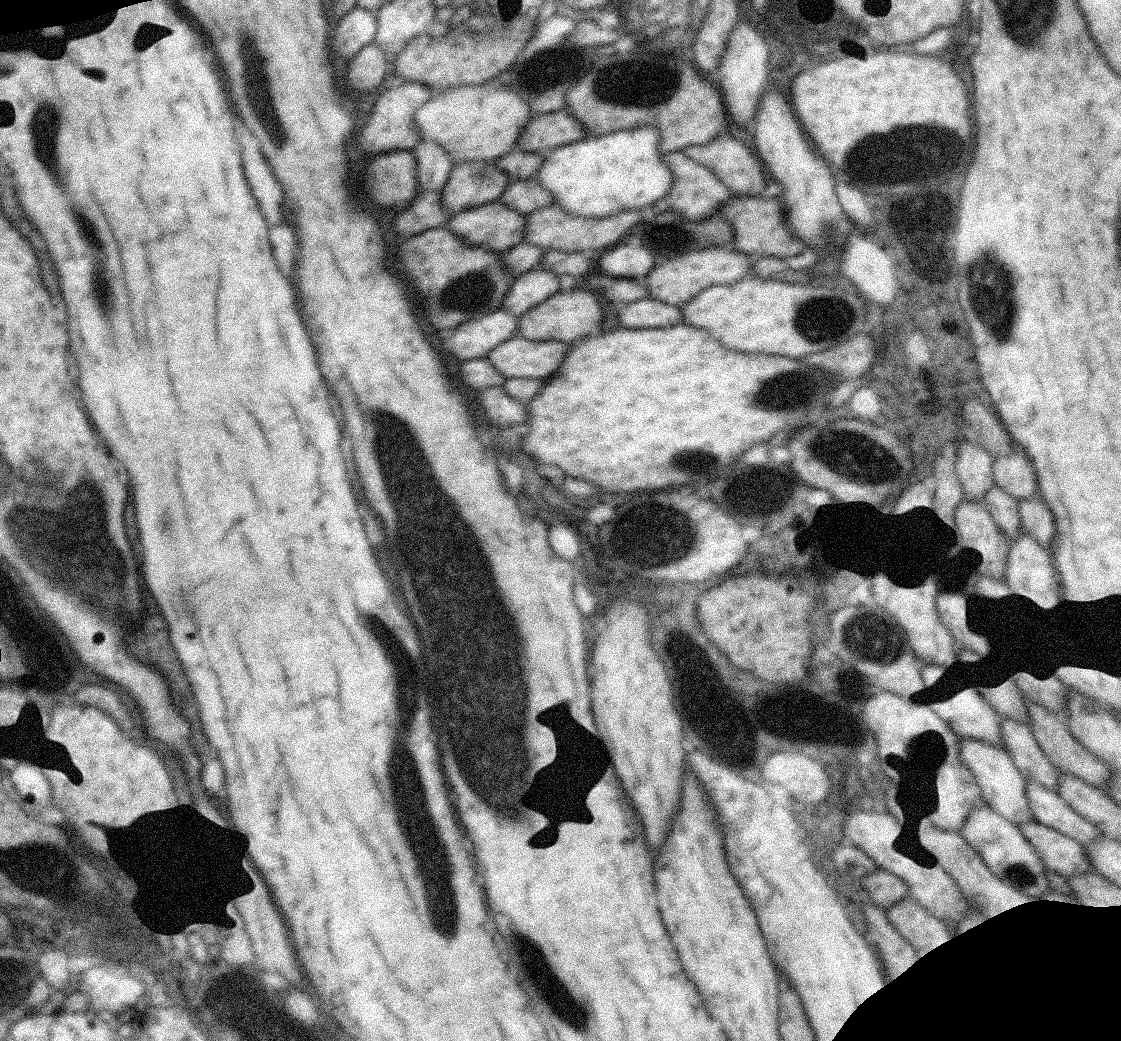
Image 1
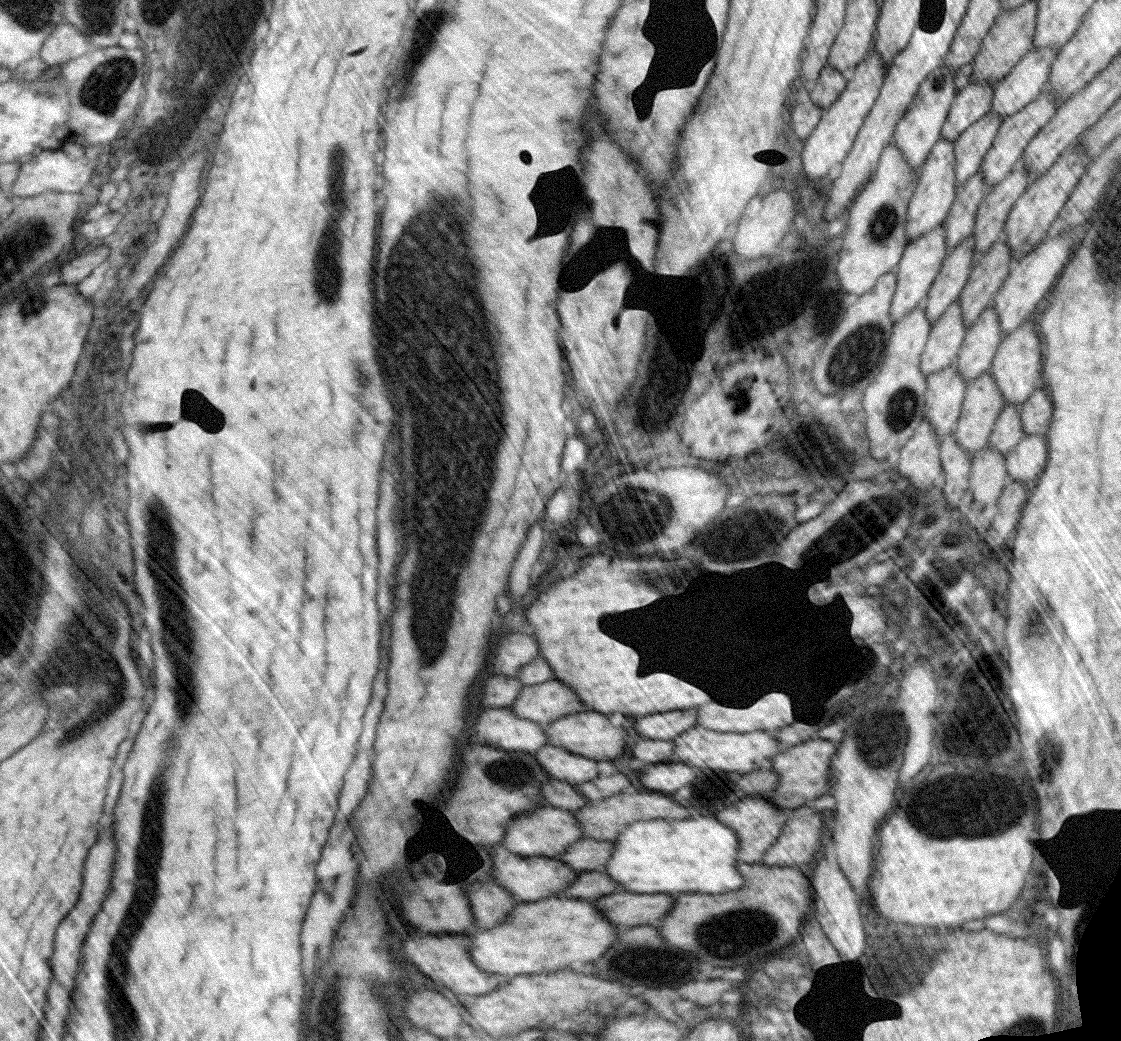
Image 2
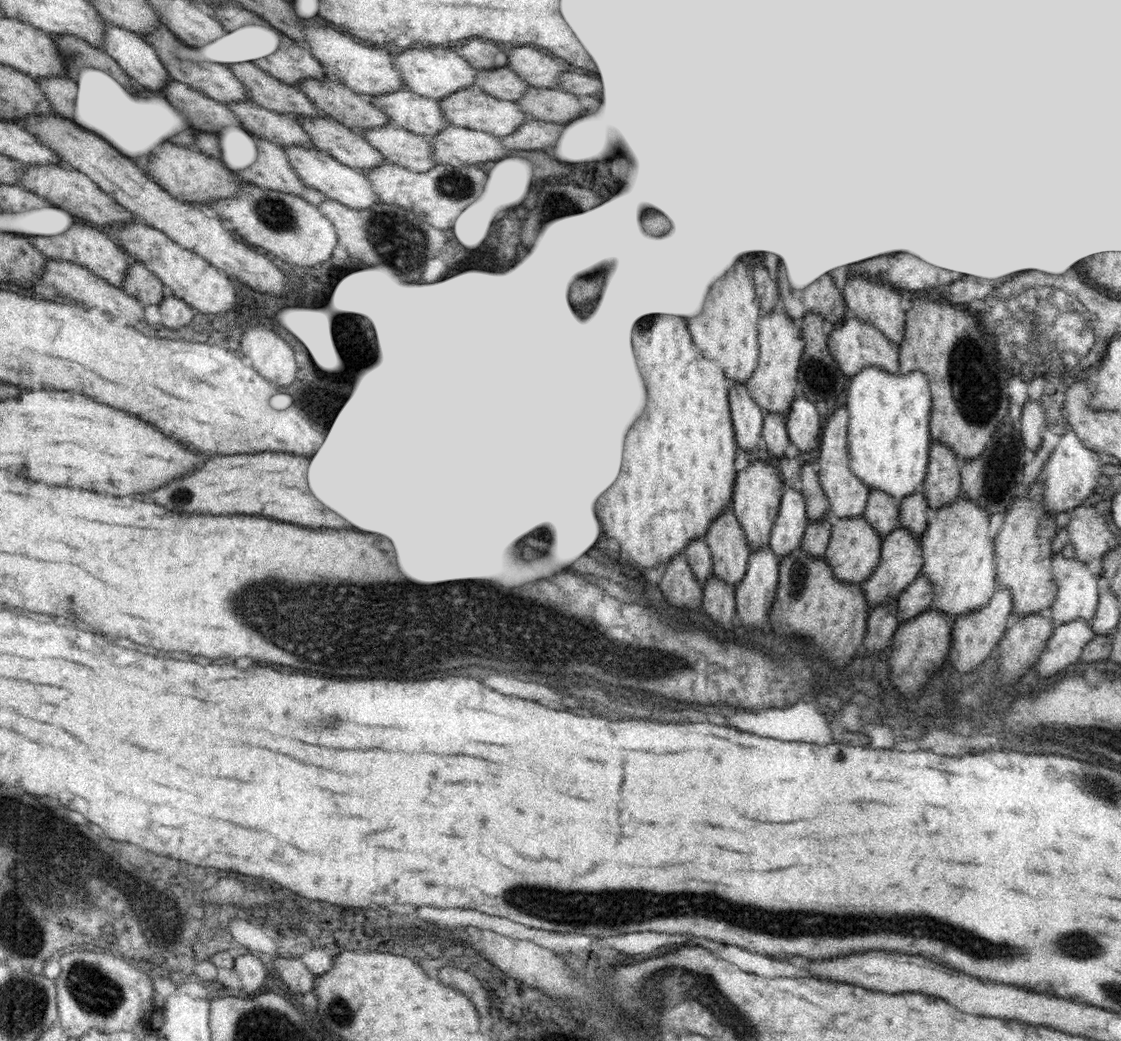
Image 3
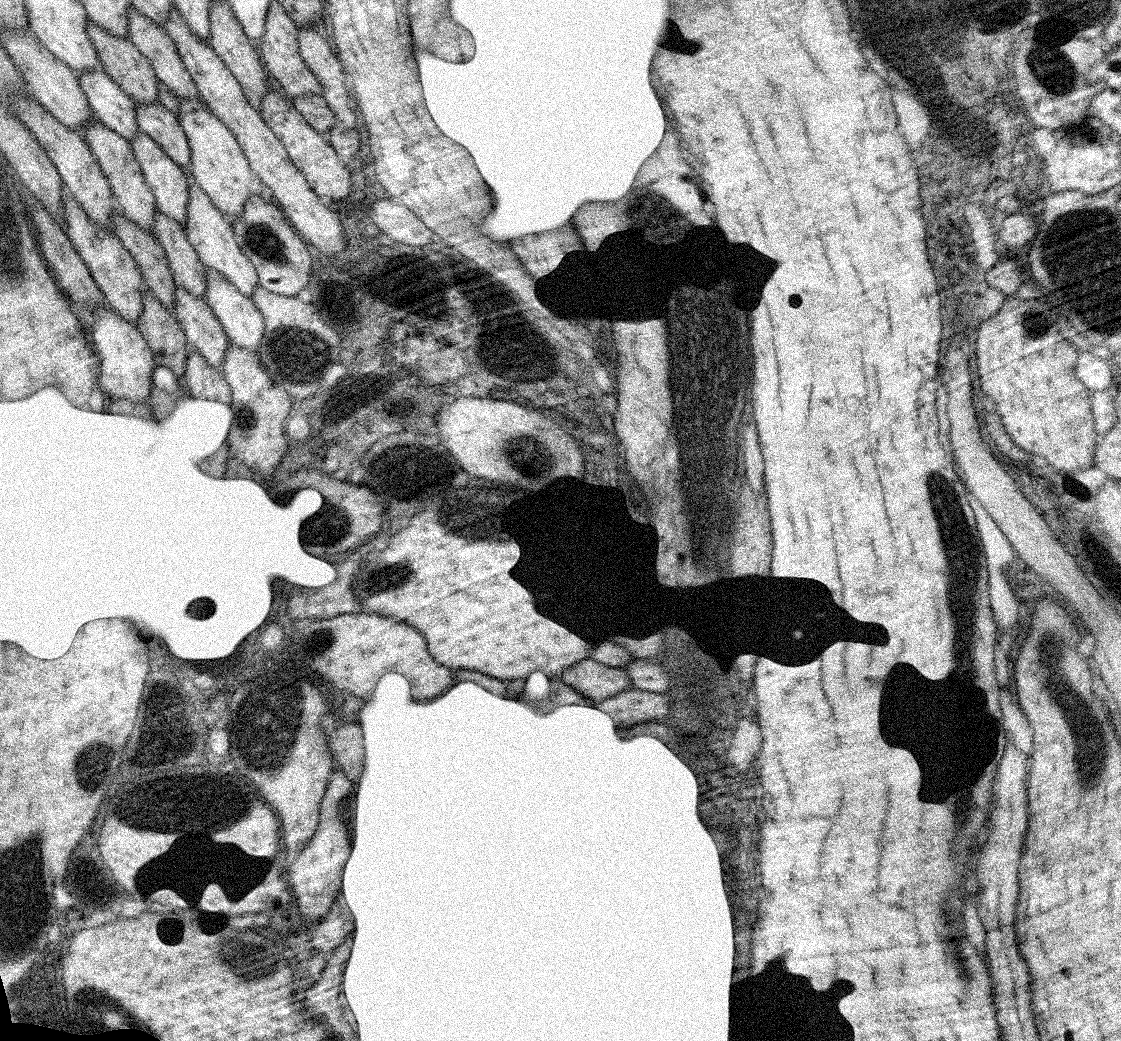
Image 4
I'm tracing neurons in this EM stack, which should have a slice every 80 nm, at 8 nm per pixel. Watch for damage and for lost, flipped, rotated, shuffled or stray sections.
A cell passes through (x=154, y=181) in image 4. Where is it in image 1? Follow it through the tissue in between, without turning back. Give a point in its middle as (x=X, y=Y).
(x=1047, y=807)

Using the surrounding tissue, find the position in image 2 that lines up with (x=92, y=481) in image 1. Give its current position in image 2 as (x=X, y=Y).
(x=115, y=702)

